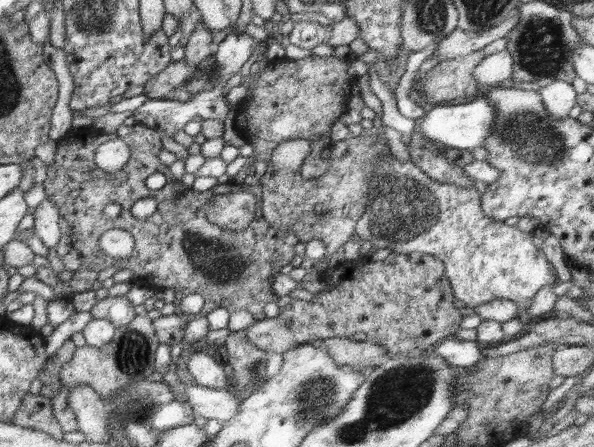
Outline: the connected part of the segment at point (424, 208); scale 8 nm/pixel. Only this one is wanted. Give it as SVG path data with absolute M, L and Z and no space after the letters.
M392 154L379 156L377 172L367 182L371 185L368 191L371 204L356 224L356 234L361 240L370 241L372 249L389 248L394 253L402 254L418 251L441 259L446 264L446 276L452 290L464 306L474 309L492 300L506 299L512 300L524 311L540 288L556 283L550 264L532 242L534 233L524 232L516 225L507 225L504 221L484 215L480 194L473 185L458 187L435 182L411 161L400 162Z

